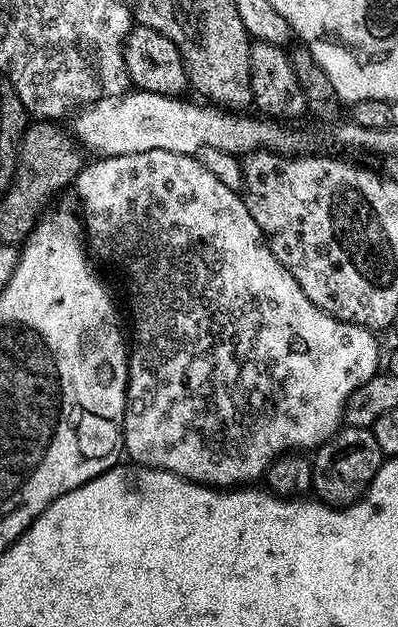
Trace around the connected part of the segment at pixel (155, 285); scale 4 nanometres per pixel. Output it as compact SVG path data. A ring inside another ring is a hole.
M141 152L137 156L104 158L93 164L84 165L73 187L74 193L79 193L79 202L87 213L85 238L94 253L96 250L105 261L112 262L128 278L127 286L131 289L129 326L133 331L134 345L129 350L127 367L129 409L123 418L126 457L131 457L128 459L134 465L148 470L164 470L187 482L196 482L198 486L228 491L258 483L255 481L258 478L260 481L267 469L284 454L309 452L307 450L315 452L326 445L344 425L348 400L380 373L381 364L375 361L375 347L381 344L380 339L363 326L338 322L320 307L315 307L306 298L293 275L275 259L262 228L250 215L244 195L217 180L198 157L177 152Z

